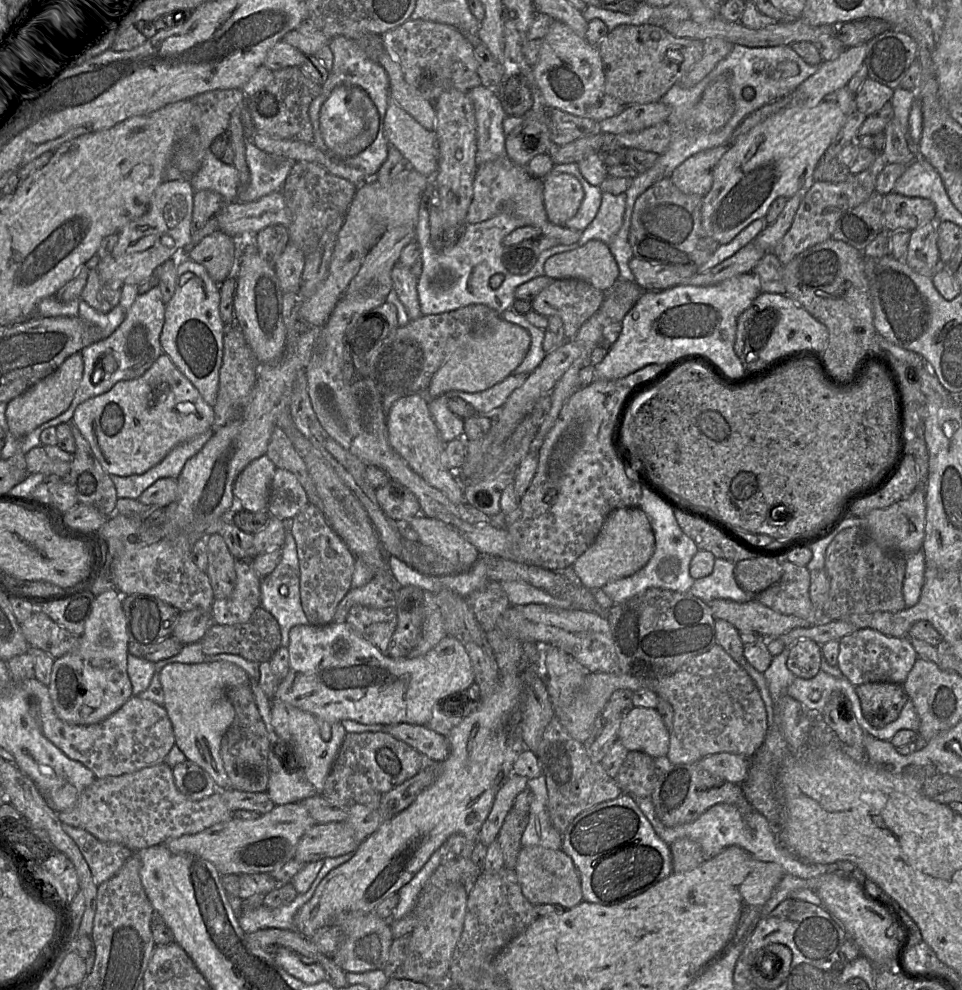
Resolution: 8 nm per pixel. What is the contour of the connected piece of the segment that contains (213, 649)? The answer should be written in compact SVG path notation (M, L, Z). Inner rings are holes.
M258 607L245 623L234 625L213 623L199 642L205 656L235 654L261 664L269 661L281 647L281 631L277 620L267 610Z

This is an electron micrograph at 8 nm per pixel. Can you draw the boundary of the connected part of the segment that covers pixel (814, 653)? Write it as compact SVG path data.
M799 639L789 650L788 669L798 678L811 679L820 671L821 645L812 639Z

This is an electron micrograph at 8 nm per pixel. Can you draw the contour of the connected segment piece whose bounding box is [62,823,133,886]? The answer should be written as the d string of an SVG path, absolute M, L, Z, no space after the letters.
M62 823L64 832L76 843L97 886L113 877L133 855L125 846L103 842L84 829Z

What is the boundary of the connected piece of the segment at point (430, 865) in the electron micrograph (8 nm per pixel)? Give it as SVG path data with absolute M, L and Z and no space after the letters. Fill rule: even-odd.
M436 850L422 869L397 891L399 902L392 914L394 920L401 919L413 910L421 889L440 864L441 856L439 850Z

